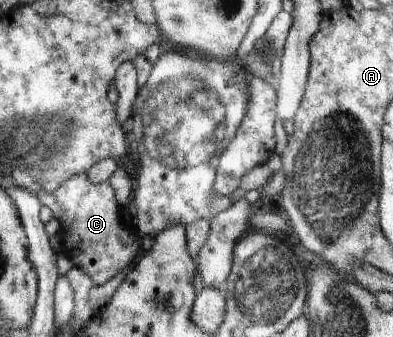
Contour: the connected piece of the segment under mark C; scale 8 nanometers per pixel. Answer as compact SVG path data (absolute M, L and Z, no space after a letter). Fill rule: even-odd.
M80 174L74 178L70 178L68 182L57 187L53 191L60 207L64 211L63 222L58 234L61 235L58 249L58 254L64 254L70 258L74 266L81 267L89 276L92 285L102 285L106 281L110 281L116 273L120 273L124 267L128 267L128 263L134 259L136 251L140 249L140 237L132 231L128 231L122 223L120 223L120 211L114 199L114 191L110 186L110 182L101 184L90 183L86 174Z

